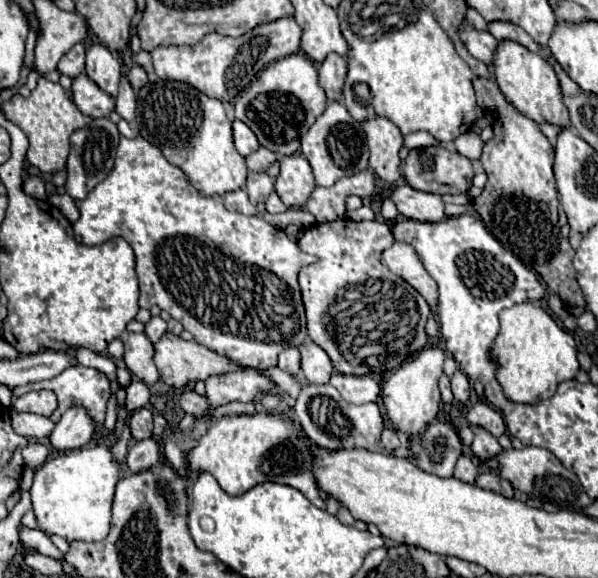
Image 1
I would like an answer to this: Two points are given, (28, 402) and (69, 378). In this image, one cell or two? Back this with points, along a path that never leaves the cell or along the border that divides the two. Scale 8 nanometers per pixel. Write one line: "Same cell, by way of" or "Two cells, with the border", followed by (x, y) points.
Two cells, with the border (13, 398), (21, 397), (23, 394), (29, 393), (33, 390), (52, 390), (56, 394), (58, 406), (56, 407), (56, 410), (52, 413), (51, 418)

